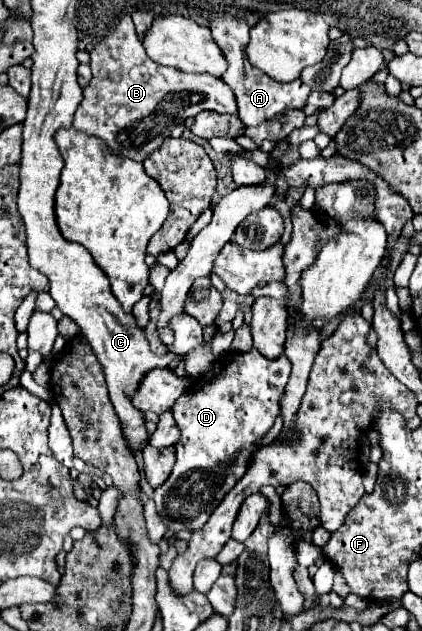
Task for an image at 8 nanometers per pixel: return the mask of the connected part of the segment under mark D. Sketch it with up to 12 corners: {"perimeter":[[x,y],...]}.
{"perimeter":[[229,351],[173,407],[155,489],[207,521],[273,427],[291,363]]}

